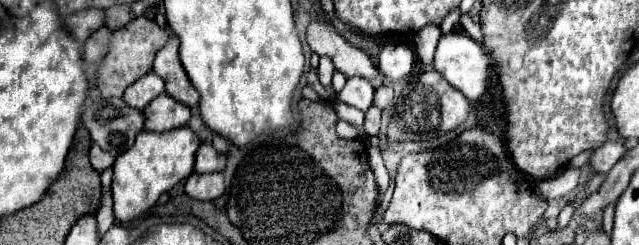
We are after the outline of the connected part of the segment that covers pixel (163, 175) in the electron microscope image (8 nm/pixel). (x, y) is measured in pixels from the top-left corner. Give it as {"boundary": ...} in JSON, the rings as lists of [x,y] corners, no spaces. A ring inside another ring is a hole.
{"boundary":[[[175,128],[169,132],[141,132],[129,148],[117,156],[113,164],[113,212],[119,222],[135,220],[147,212],[161,194],[171,190],[177,182],[185,180],[195,166],[195,152],[199,150],[201,140],[187,128]]]}

